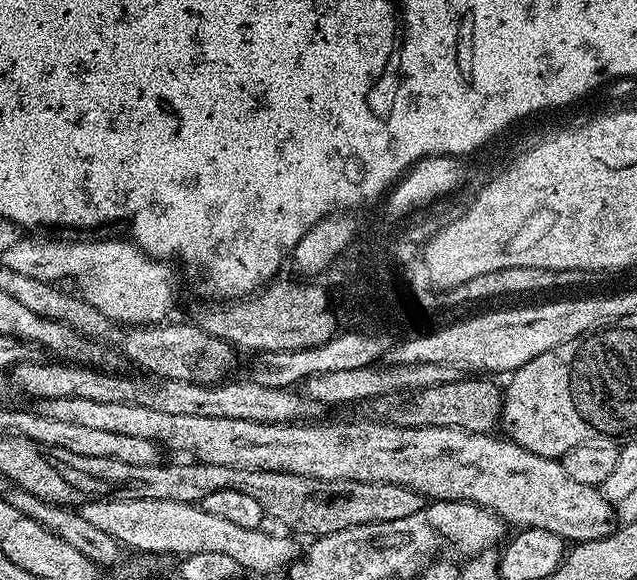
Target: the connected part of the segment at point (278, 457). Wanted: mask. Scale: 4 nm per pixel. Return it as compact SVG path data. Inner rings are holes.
M67 396L57 400L44 399L40 413L48 418L63 420L66 424L80 424L99 431L122 433L124 436L142 437L143 440L178 450L178 455L206 462L227 464L244 470L270 470L319 480L363 480L364 482L390 482L403 484L434 502L474 502L476 506L495 512L513 528L543 528L555 532L566 543L590 542L613 533L614 503L596 486L579 484L567 476L560 461L544 458L541 454L527 452L519 444L504 436L493 438L492 433L476 434L459 427L395 427L387 423L358 420L359 422L329 422L326 426L290 424L288 422L256 422L231 420L223 416L175 416L175 412L155 412L139 404L103 404L100 400Z

